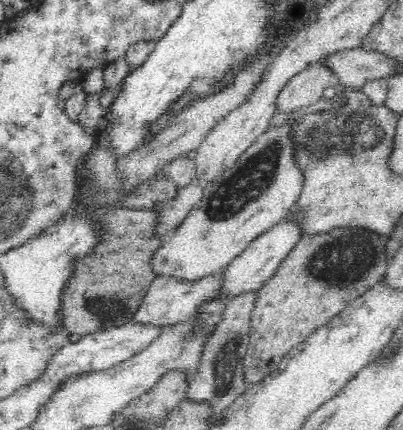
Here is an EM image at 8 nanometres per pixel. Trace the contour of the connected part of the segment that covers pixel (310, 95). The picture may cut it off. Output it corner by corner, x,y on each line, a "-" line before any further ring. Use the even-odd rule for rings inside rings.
320,61
310,63
282,87
276,96
275,114
292,113
323,99
327,87
338,87
336,75

